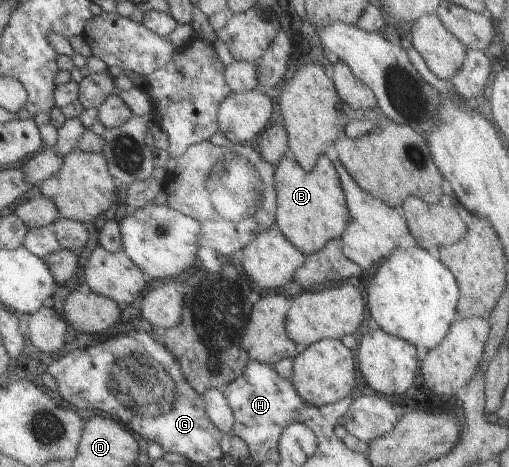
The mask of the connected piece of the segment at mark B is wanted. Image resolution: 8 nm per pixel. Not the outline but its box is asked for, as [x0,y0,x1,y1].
[273,154,349,256]

